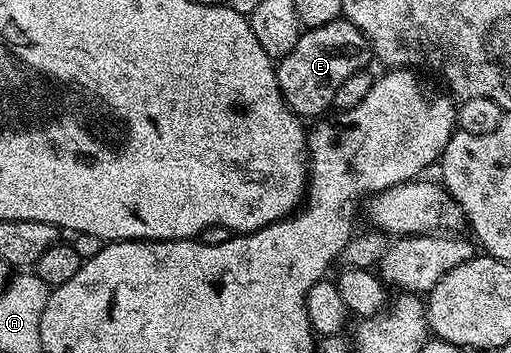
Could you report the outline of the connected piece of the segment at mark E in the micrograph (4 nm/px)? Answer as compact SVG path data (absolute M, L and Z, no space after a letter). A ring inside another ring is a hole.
M341 18L326 22L326 26L301 31L298 46L294 46L290 54L278 61L278 90L297 116L320 118L332 108L334 90L338 90L338 86L342 86L342 82L350 78L350 74L365 71L369 67L368 60L370 61L368 39L350 21Z

